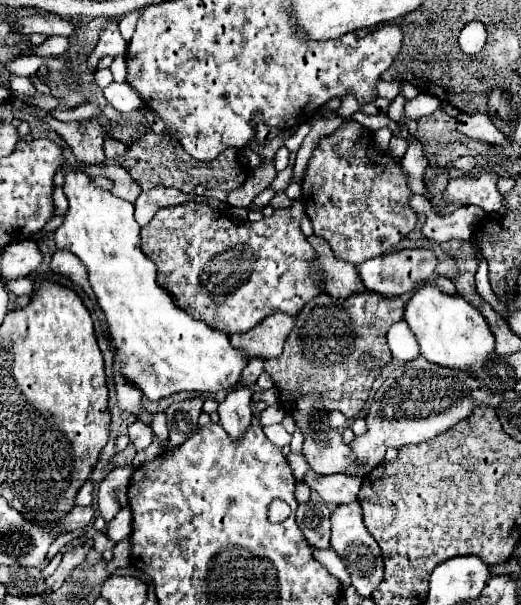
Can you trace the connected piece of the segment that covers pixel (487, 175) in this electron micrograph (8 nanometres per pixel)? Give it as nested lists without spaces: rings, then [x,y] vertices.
[[[482,172],[476,178],[454,178],[446,186],[444,202],[446,204],[474,204],[486,214],[500,210],[502,194],[496,188],[498,176],[492,172]]]

